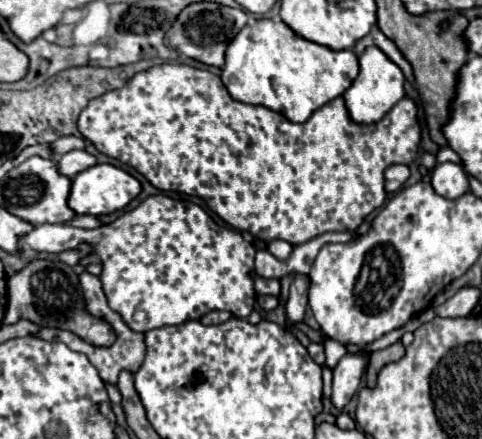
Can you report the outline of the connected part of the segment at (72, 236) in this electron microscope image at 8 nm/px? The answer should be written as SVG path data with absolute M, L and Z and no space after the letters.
M164 194L146 198L138 208L122 214L116 222L96 228L82 230L70 224L42 224L32 232L20 236L22 244L28 244L38 252L60 254L76 248L80 242L92 244L94 252L102 260L102 286L108 296L108 304L116 310L132 330L154 330L168 324L182 324L188 320L200 320L212 310L228 310L238 318L248 318L254 304L256 292L250 272L254 270L254 246L242 238L240 232L218 226L198 204L174 200Z

